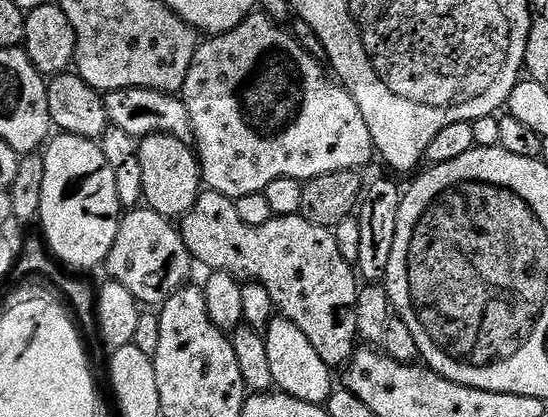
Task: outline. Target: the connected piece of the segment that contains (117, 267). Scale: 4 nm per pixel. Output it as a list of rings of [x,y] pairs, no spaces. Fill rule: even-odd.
[[[130,209],[123,214],[116,233],[116,241],[112,241],[112,249],[108,253],[104,264],[104,271],[107,271],[113,282],[124,285],[128,293],[138,300],[139,304],[148,306],[150,309],[161,308],[162,304],[172,297],[187,282],[190,275],[192,260],[188,245],[184,245],[181,230],[171,220],[166,219],[160,213],[149,209]]]

